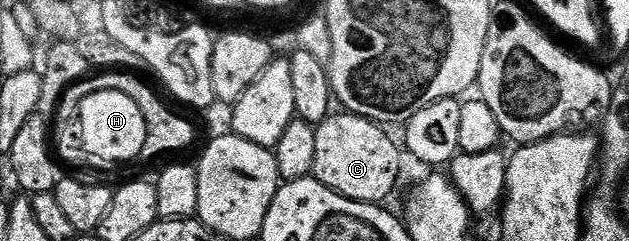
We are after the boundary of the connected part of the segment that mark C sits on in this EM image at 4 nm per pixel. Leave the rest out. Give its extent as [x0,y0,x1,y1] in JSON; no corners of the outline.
[312,114,404,205]

